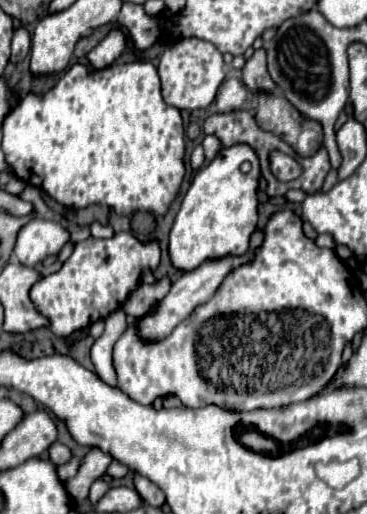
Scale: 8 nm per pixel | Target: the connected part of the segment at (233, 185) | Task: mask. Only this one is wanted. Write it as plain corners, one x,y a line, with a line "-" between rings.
233,144
233,148
221,148
217,156
203,166
193,178
183,202
181,210
175,218
169,236
169,256
171,264
179,270
193,270
209,258
223,258
229,254
245,254
249,248
249,238
257,228
257,186
259,186
259,160
257,152
249,148
249,144

